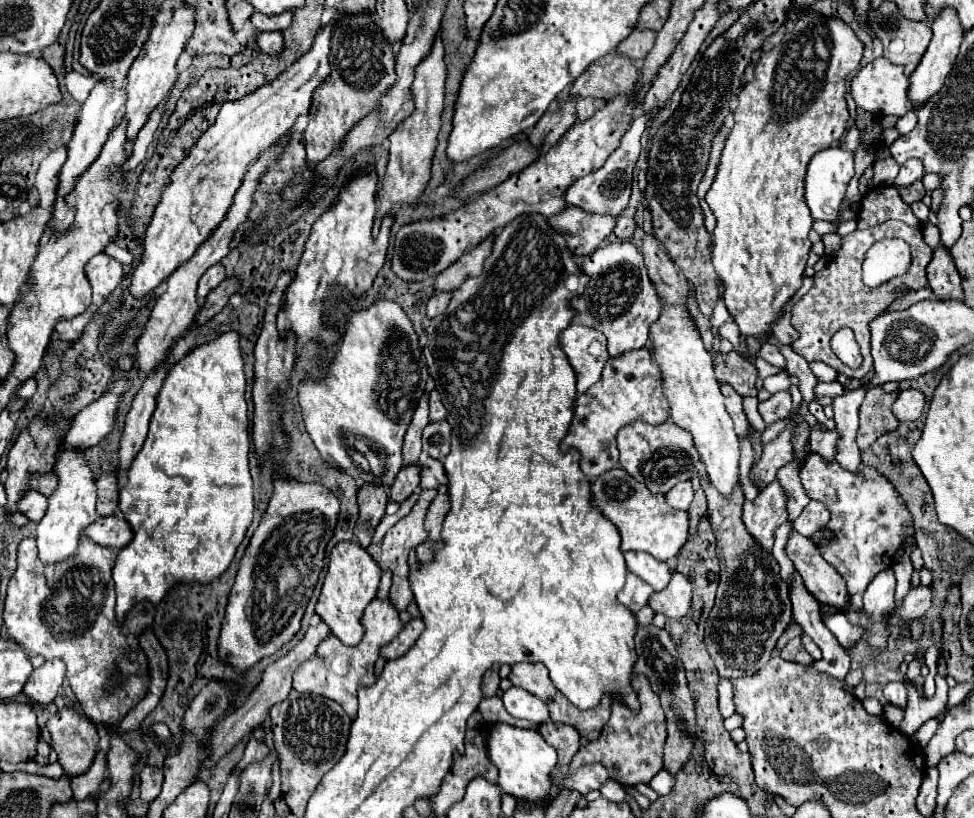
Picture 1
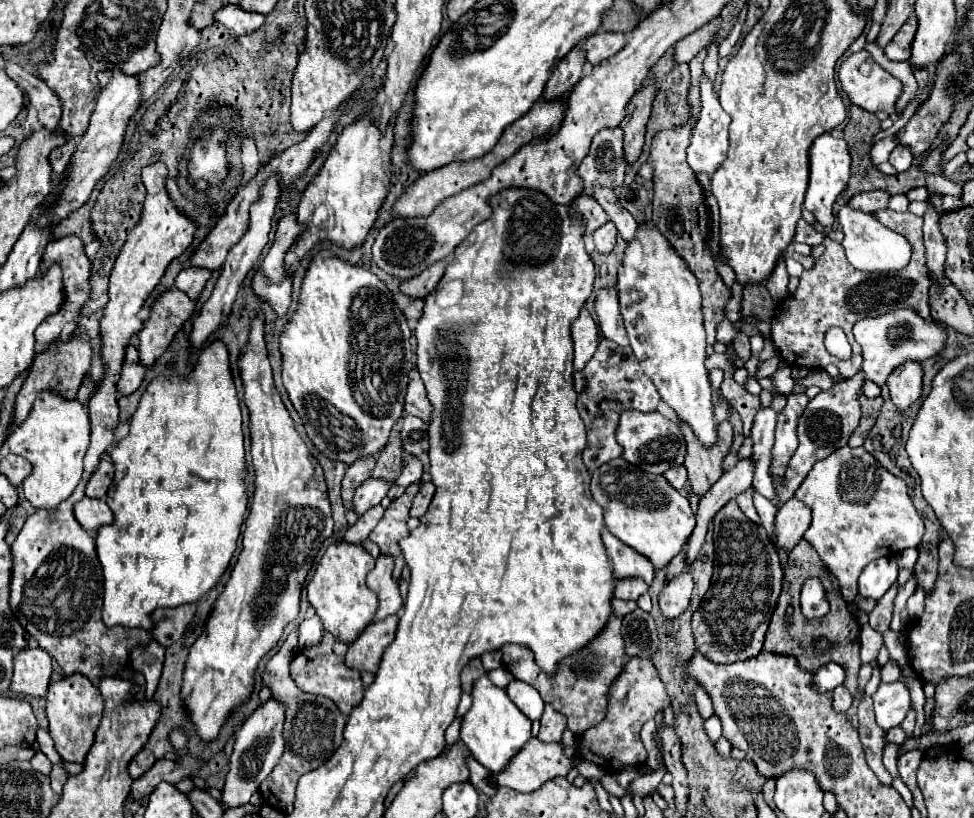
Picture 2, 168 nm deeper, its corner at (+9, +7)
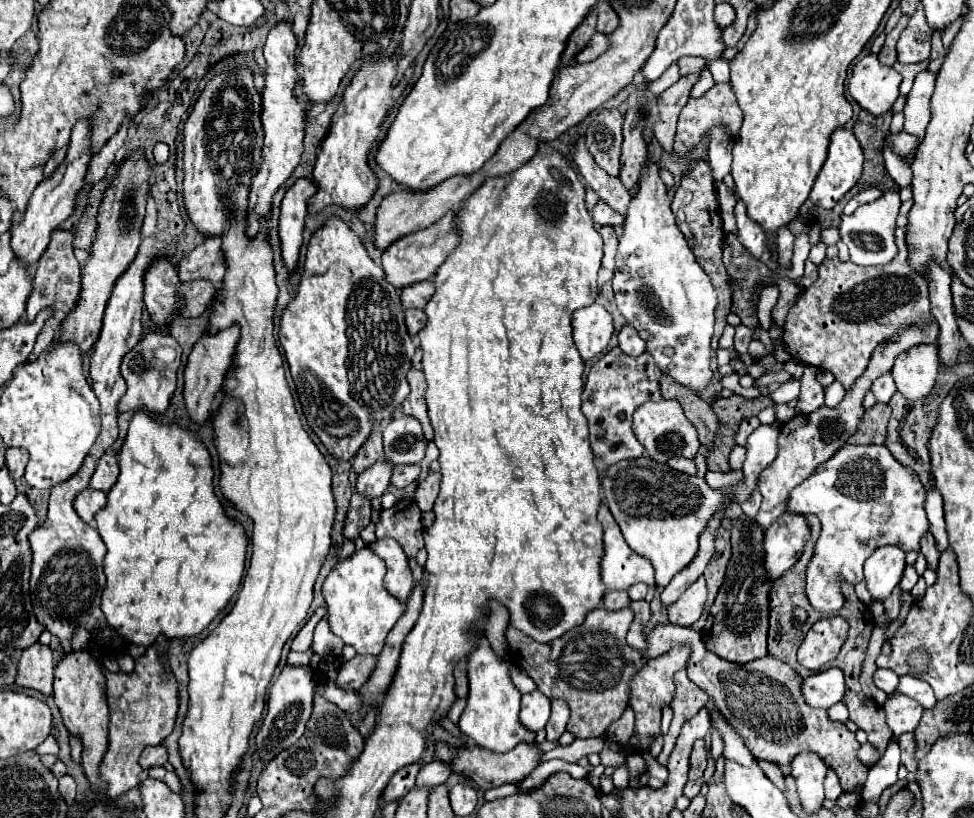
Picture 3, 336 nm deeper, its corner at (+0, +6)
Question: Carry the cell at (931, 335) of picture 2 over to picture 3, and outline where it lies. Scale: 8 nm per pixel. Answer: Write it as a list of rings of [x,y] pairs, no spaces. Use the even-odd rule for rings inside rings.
[[[891,373],[875,379],[871,385],[871,391],[873,391],[877,403],[887,403],[891,399],[891,395],[895,393],[895,381],[893,381]]]

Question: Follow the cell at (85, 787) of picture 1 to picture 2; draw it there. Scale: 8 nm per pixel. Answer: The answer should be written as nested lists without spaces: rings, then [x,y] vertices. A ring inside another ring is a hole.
[[[58,762],[58,764],[52,768],[52,772],[50,772],[52,788],[56,788],[58,794],[62,794],[62,788],[64,788],[64,784],[66,784],[68,778],[70,778],[70,774],[64,770],[64,764],[62,764],[62,762]]]

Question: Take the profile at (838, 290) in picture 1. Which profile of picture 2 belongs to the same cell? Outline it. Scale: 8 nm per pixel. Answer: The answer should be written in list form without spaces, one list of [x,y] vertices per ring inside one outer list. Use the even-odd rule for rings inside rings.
[[[880,210],[876,218],[886,228],[902,234],[912,244],[912,260],[908,268],[896,274],[862,274],[856,272],[844,254],[840,242],[824,238],[824,254],[810,270],[804,270],[800,276],[798,290],[780,302],[780,310],[772,320],[772,340],[778,348],[780,358],[788,366],[804,366],[804,368],[826,368],[828,364],[836,364],[844,378],[852,378],[860,372],[862,366],[862,348],[852,336],[852,324],[864,316],[878,316],[896,308],[916,308],[920,316],[932,320],[930,306],[928,306],[928,268],[924,260],[924,236],[922,236],[922,218],[914,216],[912,212],[894,212],[894,210]],[[830,326],[840,326],[850,344],[852,344],[852,360],[842,362],[832,356],[824,348],[824,334]]]

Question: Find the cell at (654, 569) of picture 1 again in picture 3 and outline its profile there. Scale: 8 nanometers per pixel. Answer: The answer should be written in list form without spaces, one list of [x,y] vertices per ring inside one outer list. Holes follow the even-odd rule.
[[[605,501],[597,511],[597,519],[603,525],[605,553],[601,557],[601,581],[605,583],[605,587],[613,591],[629,589],[635,583],[645,583],[653,587],[655,579],[653,579],[651,561],[647,561],[637,553],[629,555],[629,545],[625,543],[621,529],[613,519]]]

